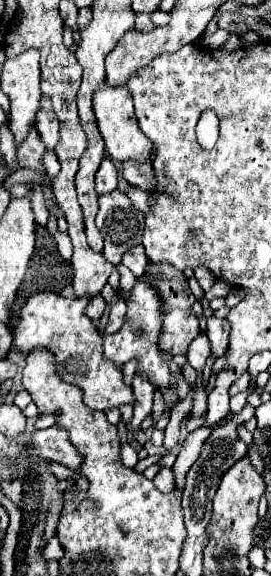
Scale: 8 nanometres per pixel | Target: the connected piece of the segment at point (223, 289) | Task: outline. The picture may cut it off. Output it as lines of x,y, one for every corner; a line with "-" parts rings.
219,279
209,291
204,293
204,298
208,301
220,297
224,298
227,296
230,290
231,286
228,283

